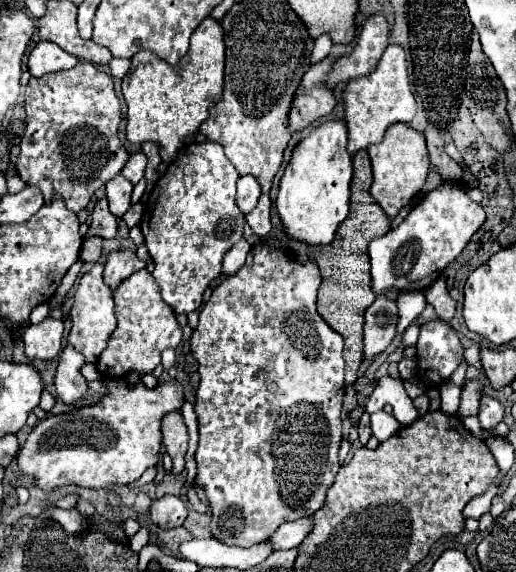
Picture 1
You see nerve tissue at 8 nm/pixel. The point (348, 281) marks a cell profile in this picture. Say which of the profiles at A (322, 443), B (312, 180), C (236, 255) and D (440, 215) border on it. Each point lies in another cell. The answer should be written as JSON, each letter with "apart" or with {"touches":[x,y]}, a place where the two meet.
{"A":{"touches":[319,313]},"B":{"touches":[341,222]},"C":"apart","D":{"touches":[370,263]}}

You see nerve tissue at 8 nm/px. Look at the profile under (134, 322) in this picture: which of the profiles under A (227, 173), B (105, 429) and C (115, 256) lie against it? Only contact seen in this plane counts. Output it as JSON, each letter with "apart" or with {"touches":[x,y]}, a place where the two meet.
{"A":{"touches":[161,294]},"B":{"touches":[115,377]},"C":{"touches":[127,276]}}

